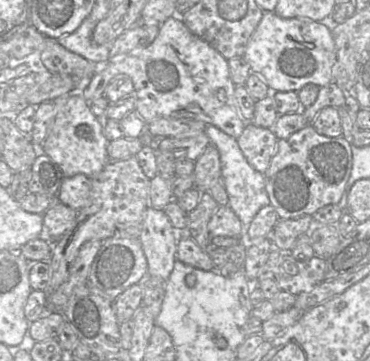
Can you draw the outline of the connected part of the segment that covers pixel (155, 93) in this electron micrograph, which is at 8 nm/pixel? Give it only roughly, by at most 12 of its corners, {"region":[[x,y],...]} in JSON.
{"region":[[178,16],[153,43],[100,66],[83,92],[131,77],[136,112],[237,139],[228,60]]}

